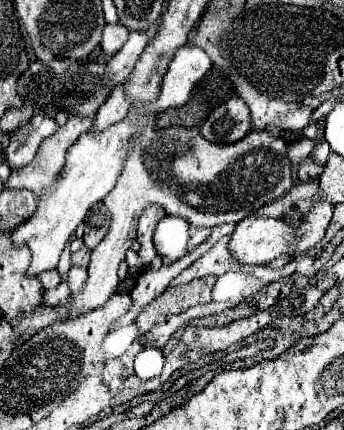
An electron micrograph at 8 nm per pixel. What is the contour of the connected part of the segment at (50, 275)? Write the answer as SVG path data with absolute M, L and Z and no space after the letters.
M56 269L44 271L39 276L39 282L45 290L51 290L51 288L57 288L57 284L60 284L62 278Z

